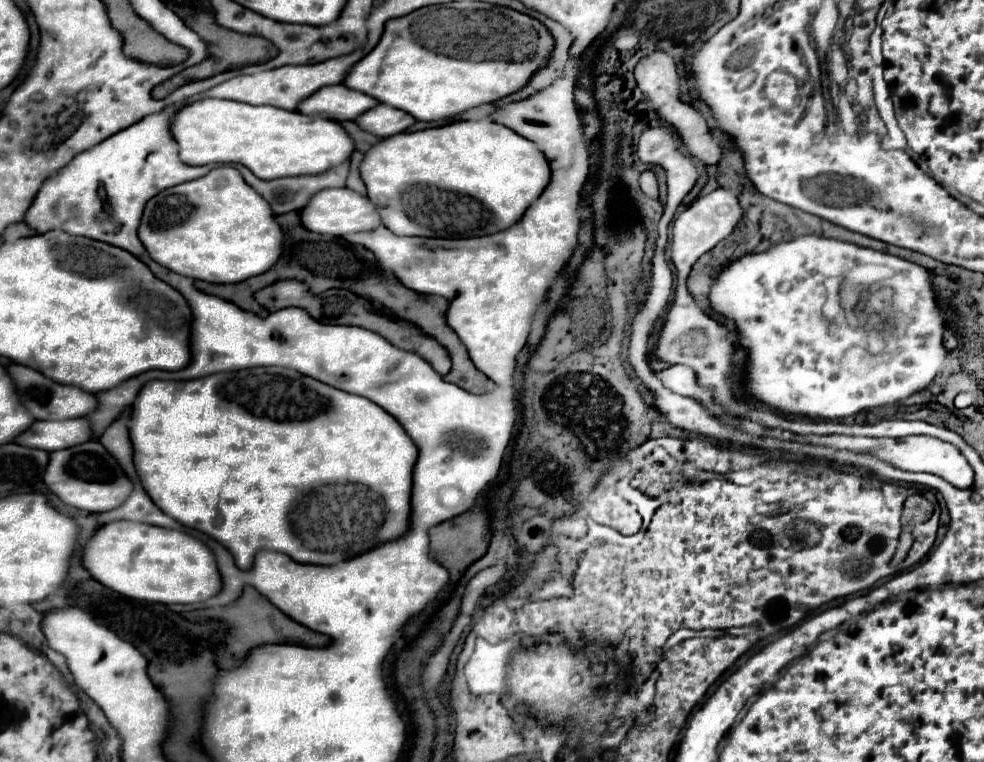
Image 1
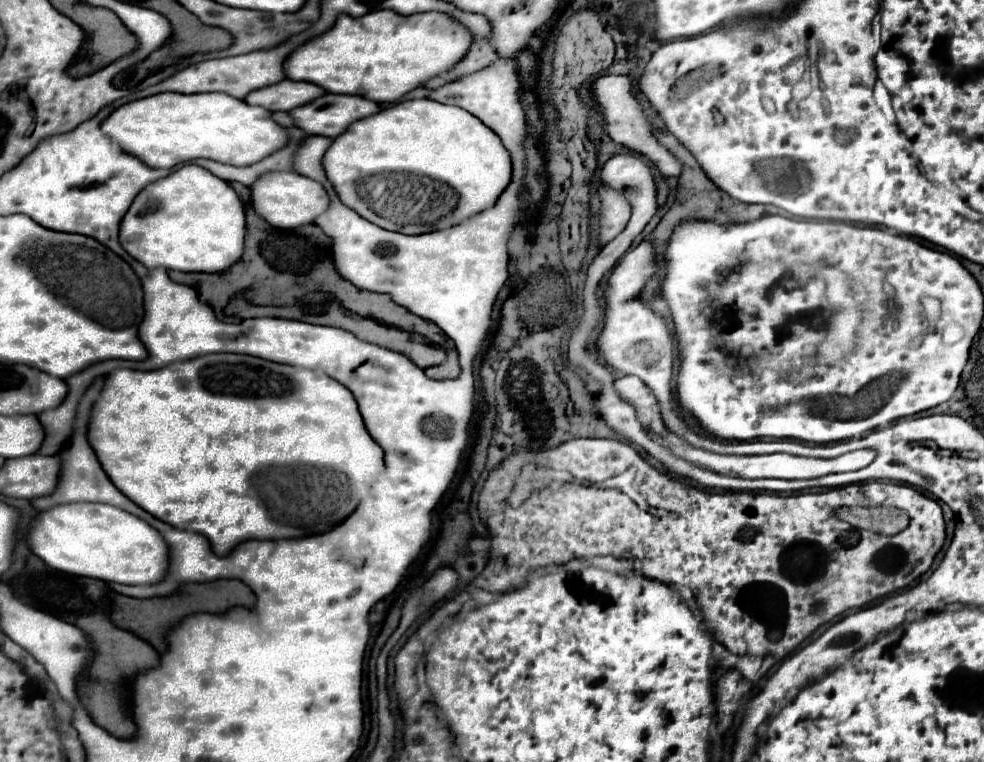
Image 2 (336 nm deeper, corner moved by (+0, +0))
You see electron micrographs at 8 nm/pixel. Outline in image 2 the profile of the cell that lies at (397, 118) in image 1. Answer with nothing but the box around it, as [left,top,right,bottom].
[288,94,380,138]

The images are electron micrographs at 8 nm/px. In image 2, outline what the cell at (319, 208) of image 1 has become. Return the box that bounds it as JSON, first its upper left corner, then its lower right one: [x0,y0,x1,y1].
[250,172,328,228]

